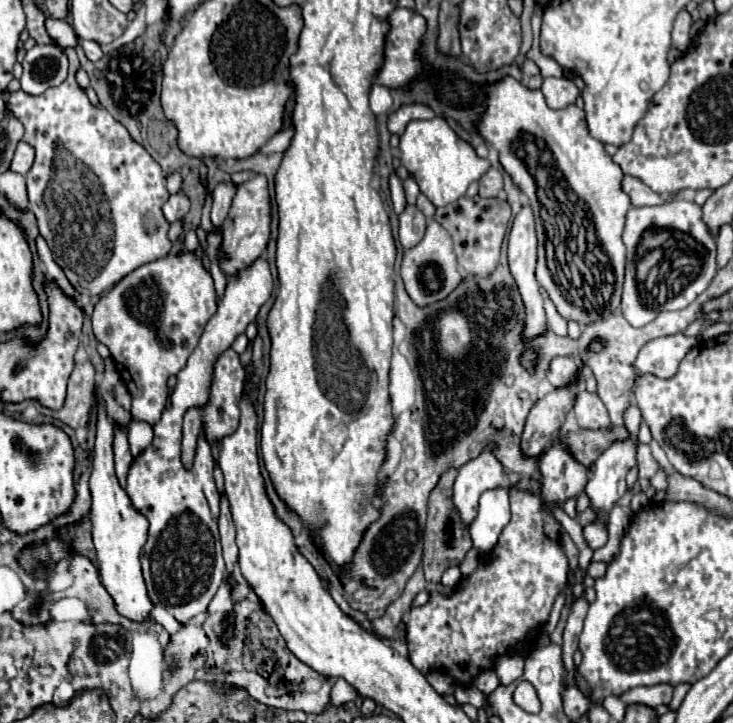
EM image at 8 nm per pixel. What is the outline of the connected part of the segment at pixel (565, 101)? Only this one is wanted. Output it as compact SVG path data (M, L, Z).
M544 78L542 82L542 94L546 96L550 108L566 108L576 102L578 92L576 84L568 78Z

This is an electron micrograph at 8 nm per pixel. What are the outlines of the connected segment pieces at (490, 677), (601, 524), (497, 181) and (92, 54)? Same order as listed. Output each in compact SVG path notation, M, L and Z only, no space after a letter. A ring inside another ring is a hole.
M490 670L490 672L482 672L482 676L478 676L478 680L476 680L474 684L476 684L484 694L492 694L492 692L500 686L500 680L498 680L496 672Z
M596 520L596 522L588 524L582 532L584 532L584 538L592 550L602 548L608 540L608 524L604 520Z
M490 168L486 176L480 178L478 196L482 198L496 198L502 192L502 172L498 168Z
M82 42L82 48L84 48L84 52L86 52L86 56L88 56L90 62L98 62L104 56L102 48L96 42Z

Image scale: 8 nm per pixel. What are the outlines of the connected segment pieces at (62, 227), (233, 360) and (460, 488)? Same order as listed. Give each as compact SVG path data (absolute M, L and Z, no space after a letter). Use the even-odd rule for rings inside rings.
M70 48L66 56L70 60L70 72L58 88L50 88L50 92L44 92L42 96L26 96L26 92L18 90L8 96L6 106L8 112L24 124L26 132L22 140L36 150L34 166L26 174L26 186L30 196L30 210L38 220L40 234L46 238L56 264L64 270L70 284L82 294L100 296L104 290L110 290L116 282L120 282L124 276L128 276L142 264L164 258L170 252L172 242L166 238L170 224L166 224L166 218L162 216L162 204L168 200L170 194L164 186L166 178L162 174L160 164L146 152L146 148L142 148L130 138L128 130L118 120L114 120L106 108L94 108L86 92L78 86L76 72L80 70L80 62L76 52ZM146 214L154 214L158 226L156 232L146 230ZM104 224L112 224L110 238L72 238L72 234L68 234L84 230L90 232L90 228L104 228Z
M228 348L222 352L216 362L214 362L214 374L212 374L212 384L208 388L208 402L202 406L194 406L184 414L184 438L182 438L182 464L186 470L192 468L194 456L196 456L196 444L198 438L206 438L210 444L216 440L222 440L230 434L236 432L238 428L238 418L240 418L240 408L238 402L242 400L246 388L246 370L240 362L240 356Z
M488 446L478 458L470 460L458 470L454 482L454 510L460 514L462 526L470 526L478 516L478 498L484 490L490 488L512 488L514 484L508 480L502 464L492 454L492 446Z

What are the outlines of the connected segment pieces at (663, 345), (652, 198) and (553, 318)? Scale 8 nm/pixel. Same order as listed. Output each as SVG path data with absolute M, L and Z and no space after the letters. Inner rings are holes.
M666 336L648 342L634 360L636 376L658 376L658 378L672 378L678 370L682 358L696 346L696 338L686 336Z
M626 176L624 188L626 188L626 192L630 194L634 206L656 206L656 204L662 204L662 202L674 200L674 198L678 196L678 194L668 194L668 198L664 198L664 196L656 194L654 190L650 190L650 186L644 184L644 182L642 182L640 178L636 178L636 176Z
M540 288L540 292L542 292L542 296L544 296L544 304L546 304L546 316L548 316L548 324L550 324L550 330L554 332L554 334L558 334L558 336L566 336L568 334L568 326L566 326L566 320L556 312L556 308L554 308L554 304L550 304L550 300L548 300L548 296L546 296L546 292Z

